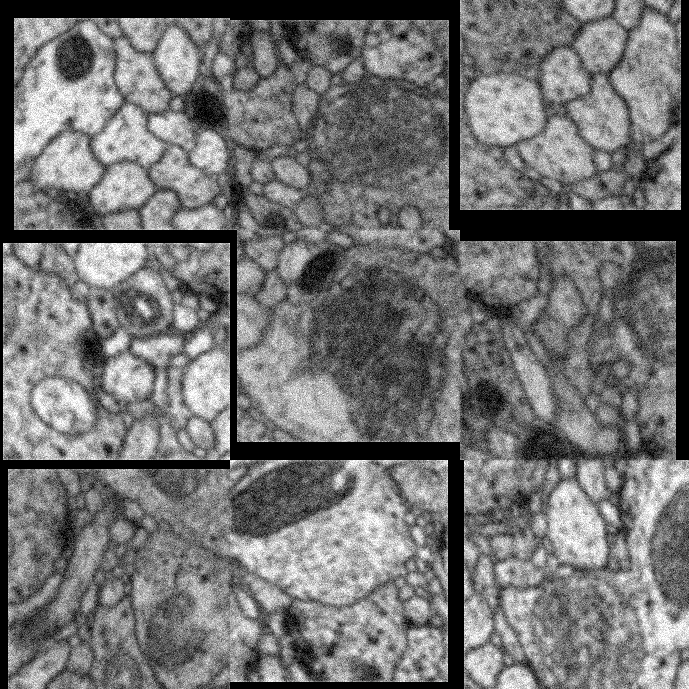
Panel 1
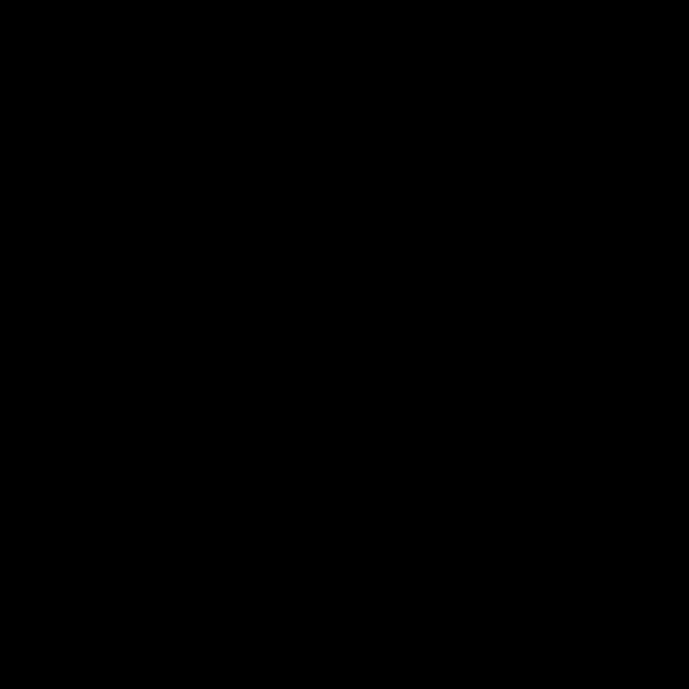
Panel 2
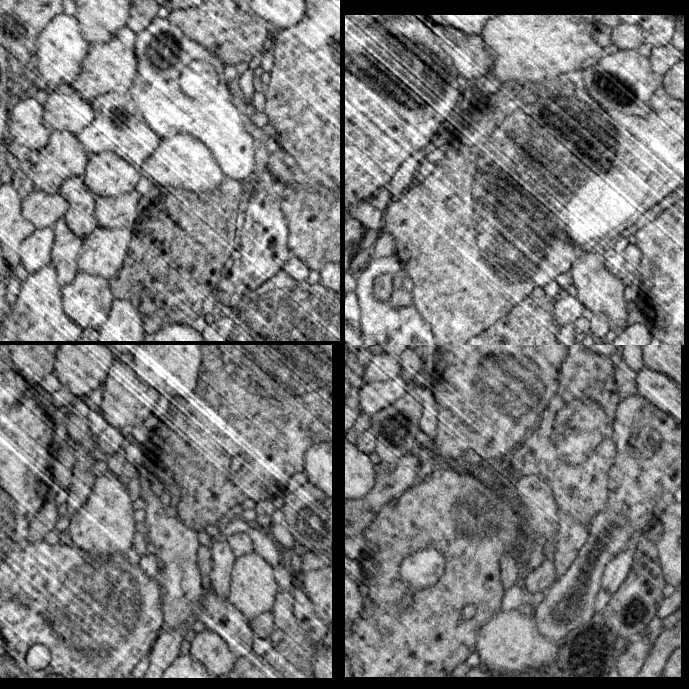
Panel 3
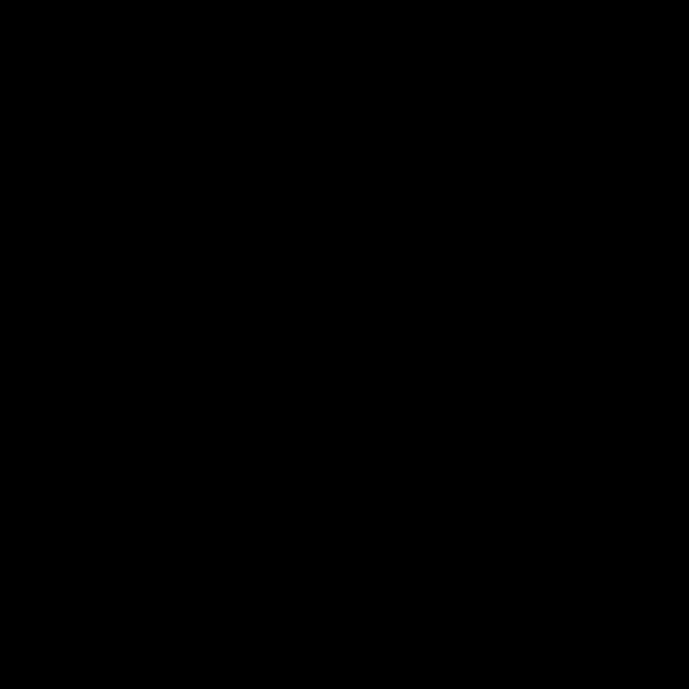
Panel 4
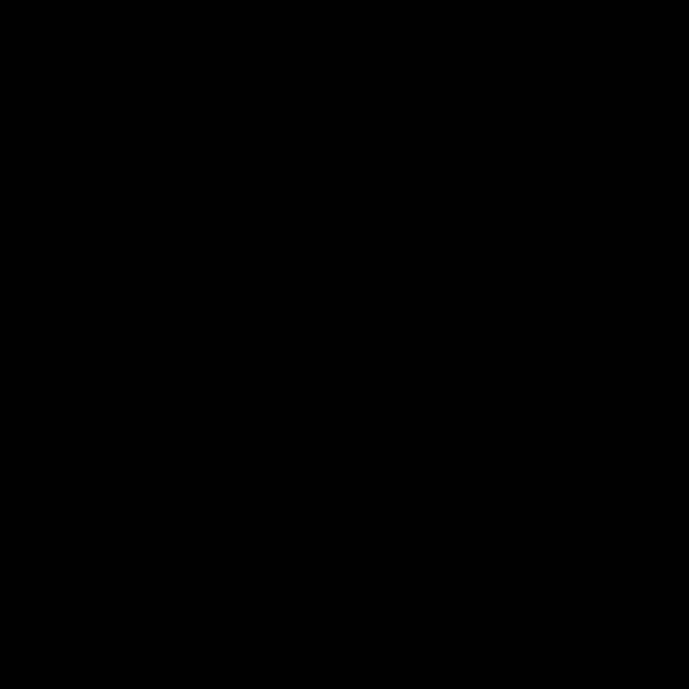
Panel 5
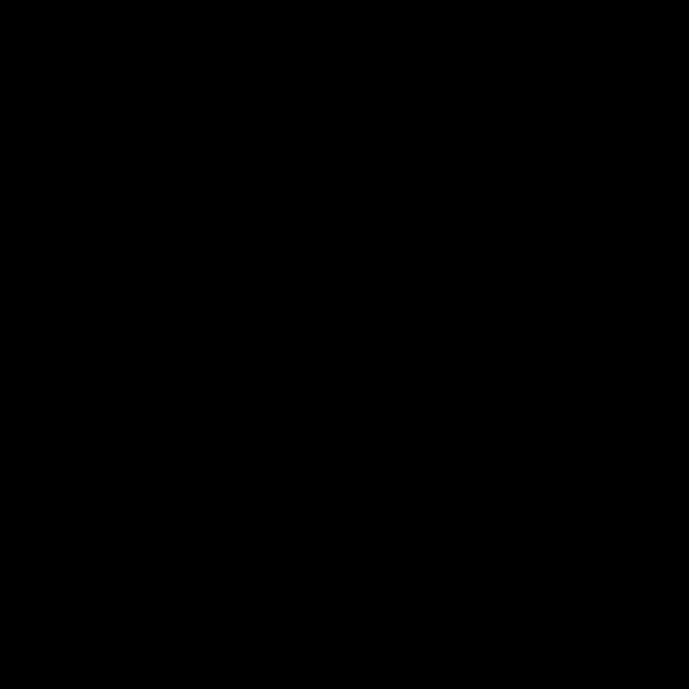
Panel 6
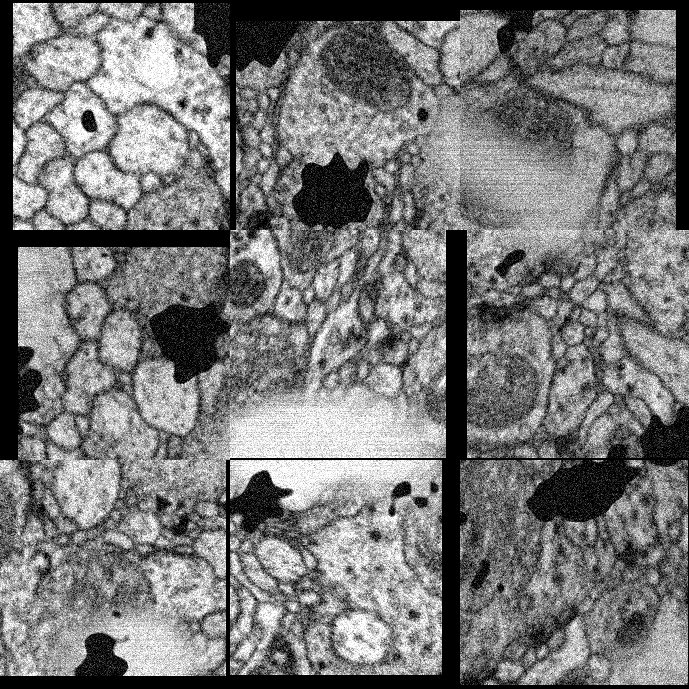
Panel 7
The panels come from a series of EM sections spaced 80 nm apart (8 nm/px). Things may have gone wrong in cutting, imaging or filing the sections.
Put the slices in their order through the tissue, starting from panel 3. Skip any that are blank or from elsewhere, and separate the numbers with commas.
3, 1, 7

